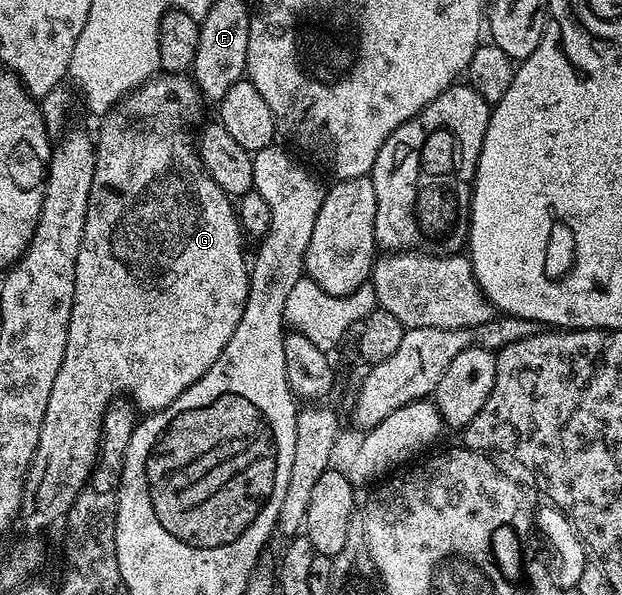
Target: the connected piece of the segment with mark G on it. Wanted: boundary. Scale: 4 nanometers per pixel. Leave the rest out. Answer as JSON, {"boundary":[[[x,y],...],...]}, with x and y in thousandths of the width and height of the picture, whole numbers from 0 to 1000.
{"boundary":[[[257,123],[235,138],[222,151],[211,153],[177,192],[164,200],[166,213],[156,225],[153,249],[153,287],[150,309],[143,323],[143,350],[137,363],[137,390],[130,397],[130,417],[124,424],[124,450],[121,452],[121,489],[117,491],[117,518],[111,531],[105,598],[98,605],[98,618],[92,625],[92,639],[85,639],[85,659],[79,659],[79,672],[72,686],[72,706],[66,713],[66,733],[59,739],[59,753],[50,778],[56,783],[76,783],[69,790],[69,803],[56,803],[56,810],[40,810],[40,829],[34,852],[34,877],[50,891],[63,891],[68,884],[82,884],[88,876],[106,872],[111,854],[124,840],[130,820],[146,803],[153,790],[153,776],[159,770],[159,741],[166,731],[166,701],[172,682],[183,669],[207,666],[219,684],[230,692],[262,689],[291,659],[297,659],[330,625],[339,624],[350,598],[375,573],[381,551],[391,538],[394,511],[400,506],[400,440],[391,435],[391,407],[394,395],[384,385],[384,363],[373,334],[360,323],[349,303],[336,296],[330,276],[320,266],[320,254],[310,237],[310,225],[301,220],[301,192],[314,192],[320,185],[323,160],[320,146],[301,124]]]}

